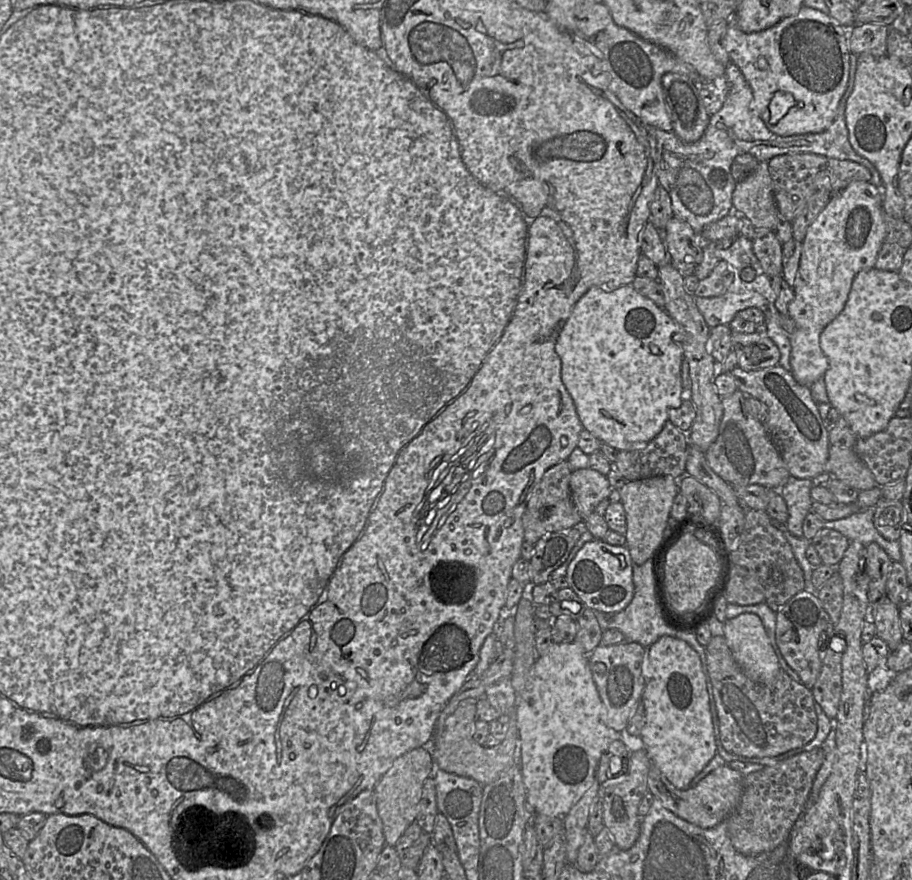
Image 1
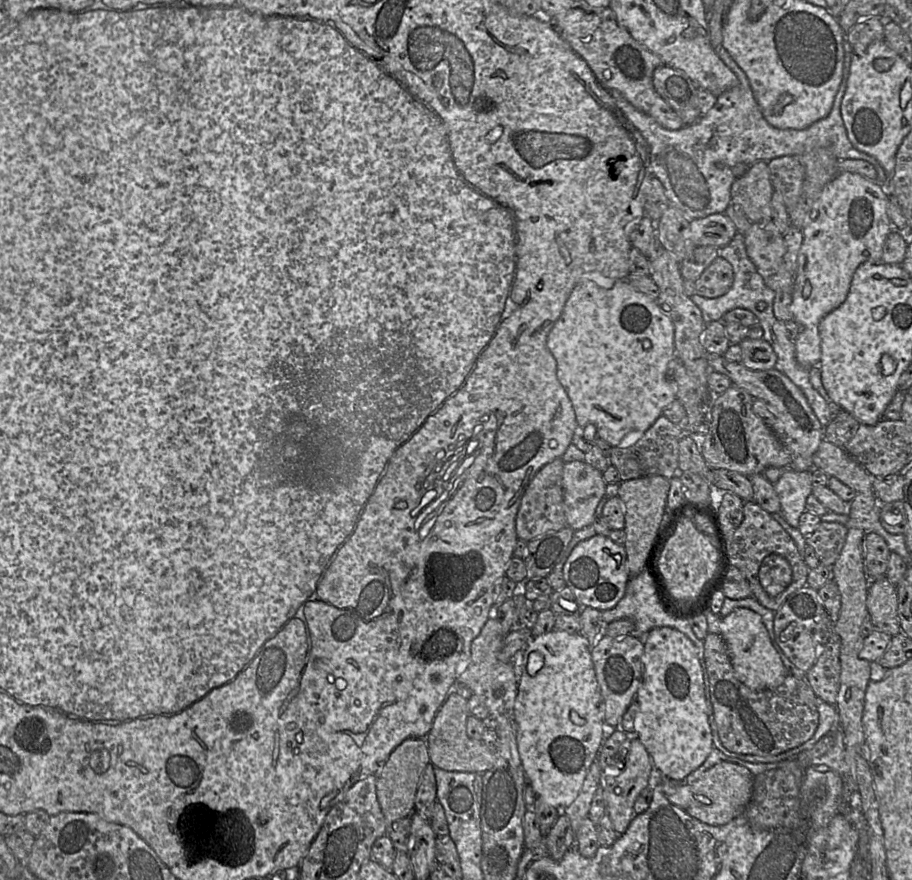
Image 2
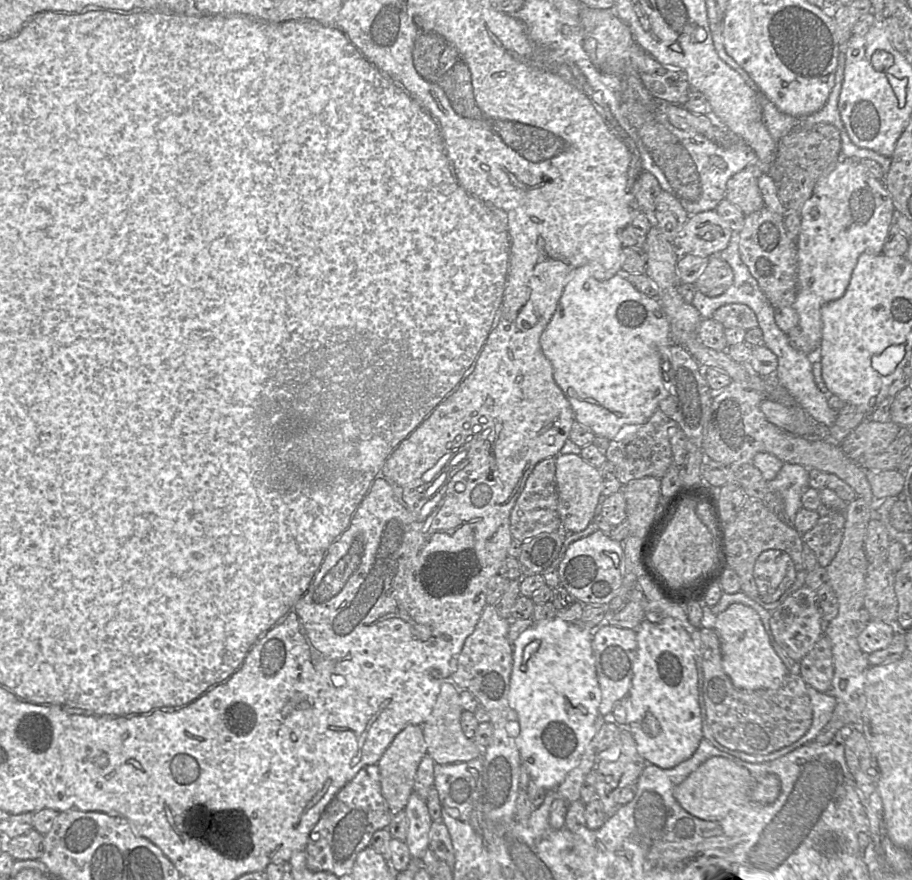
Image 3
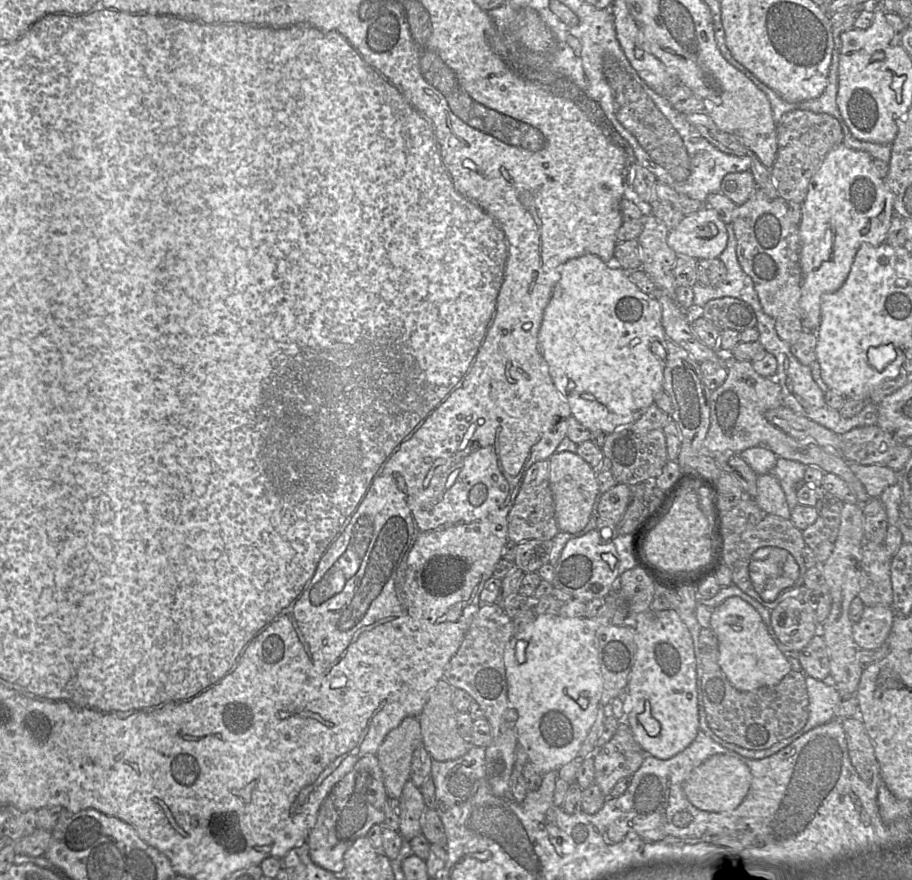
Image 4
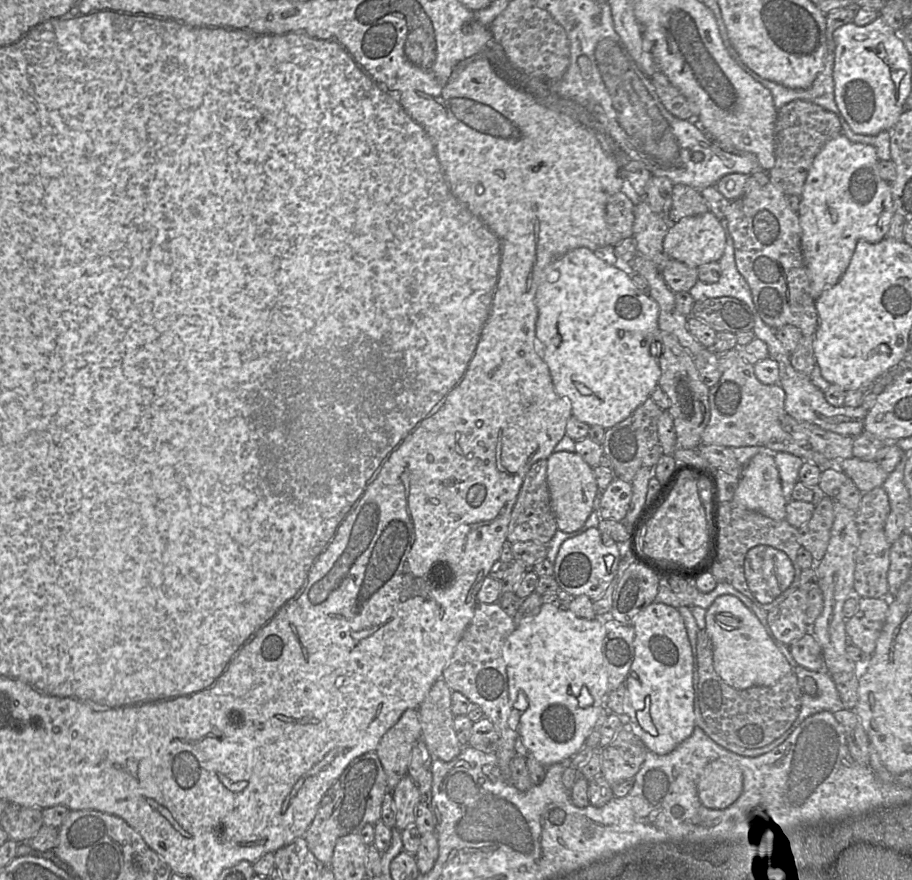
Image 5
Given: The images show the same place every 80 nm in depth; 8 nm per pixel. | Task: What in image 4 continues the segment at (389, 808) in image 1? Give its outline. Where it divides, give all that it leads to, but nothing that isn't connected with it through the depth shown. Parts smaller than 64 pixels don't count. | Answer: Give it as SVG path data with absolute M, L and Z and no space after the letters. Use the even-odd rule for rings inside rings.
M414 716L404 718L380 744L376 756L389 798L400 798L404 785L411 777L413 753L421 745L421 726L419 718Z

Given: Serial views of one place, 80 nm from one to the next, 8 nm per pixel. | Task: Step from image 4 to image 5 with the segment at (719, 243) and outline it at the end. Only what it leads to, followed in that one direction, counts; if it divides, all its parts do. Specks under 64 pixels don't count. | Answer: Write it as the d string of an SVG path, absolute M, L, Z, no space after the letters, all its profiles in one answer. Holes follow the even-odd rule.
M711 211L685 217L670 225L663 240L663 249L670 258L693 268L718 262L725 245L723 226Z

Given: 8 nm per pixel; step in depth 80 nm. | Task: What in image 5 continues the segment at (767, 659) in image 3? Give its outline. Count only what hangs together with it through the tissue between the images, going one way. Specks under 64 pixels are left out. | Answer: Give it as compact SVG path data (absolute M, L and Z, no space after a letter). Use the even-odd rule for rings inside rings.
M725 594L715 599L706 610L705 630L712 642L715 671L732 688L746 690L754 686L773 686L793 672L757 616L735 596Z

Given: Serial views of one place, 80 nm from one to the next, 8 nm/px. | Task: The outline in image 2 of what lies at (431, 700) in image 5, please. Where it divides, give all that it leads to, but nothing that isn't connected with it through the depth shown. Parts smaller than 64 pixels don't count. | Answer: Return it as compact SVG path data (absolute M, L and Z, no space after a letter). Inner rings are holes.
M449 688L425 738L430 762L434 767L446 771L483 774L493 766L496 760L496 746L486 746L481 741L475 741L468 737L466 721L469 715L468 700L457 692L450 692Z

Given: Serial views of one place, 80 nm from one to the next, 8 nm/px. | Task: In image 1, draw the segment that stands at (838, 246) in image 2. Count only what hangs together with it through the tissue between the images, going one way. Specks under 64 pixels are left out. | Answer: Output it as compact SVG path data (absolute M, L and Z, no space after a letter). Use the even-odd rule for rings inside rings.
M867 181L849 183L830 199L808 227L802 242L799 268L792 288L794 299L788 305L788 314L796 324L796 330L790 336L791 374L799 384L810 388L818 379L823 378L828 369L828 360L820 348L820 334L843 310L857 273L875 266L885 236L883 191Z

